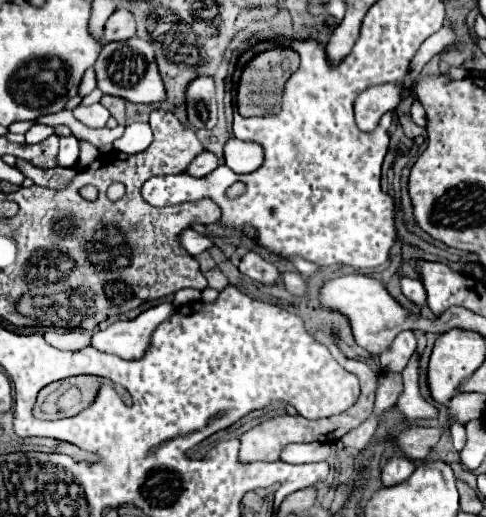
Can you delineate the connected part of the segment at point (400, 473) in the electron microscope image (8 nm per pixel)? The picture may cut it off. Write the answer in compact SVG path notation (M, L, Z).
M392 455L384 463L384 467L382 467L382 483L386 487L402 483L402 481L406 481L412 475L414 469L416 469L416 463L410 461L408 457L404 457L404 455Z

